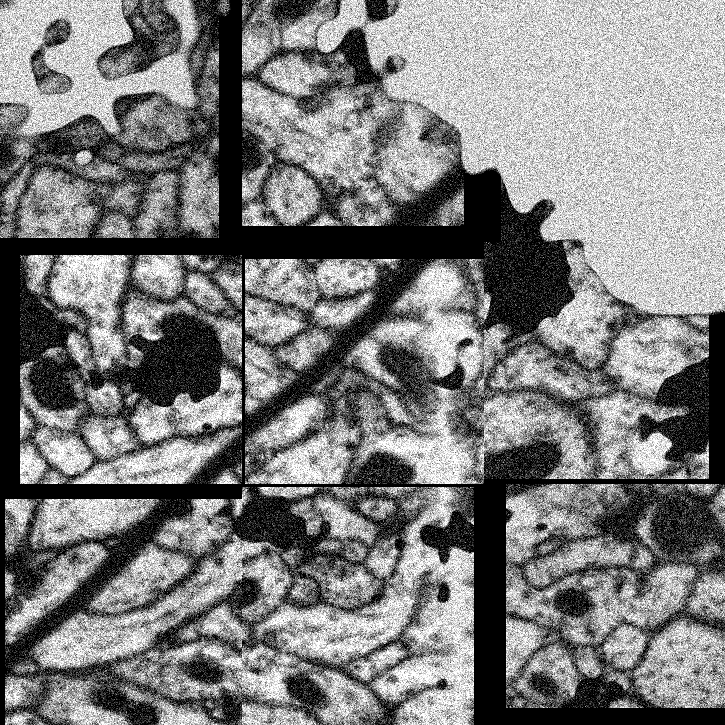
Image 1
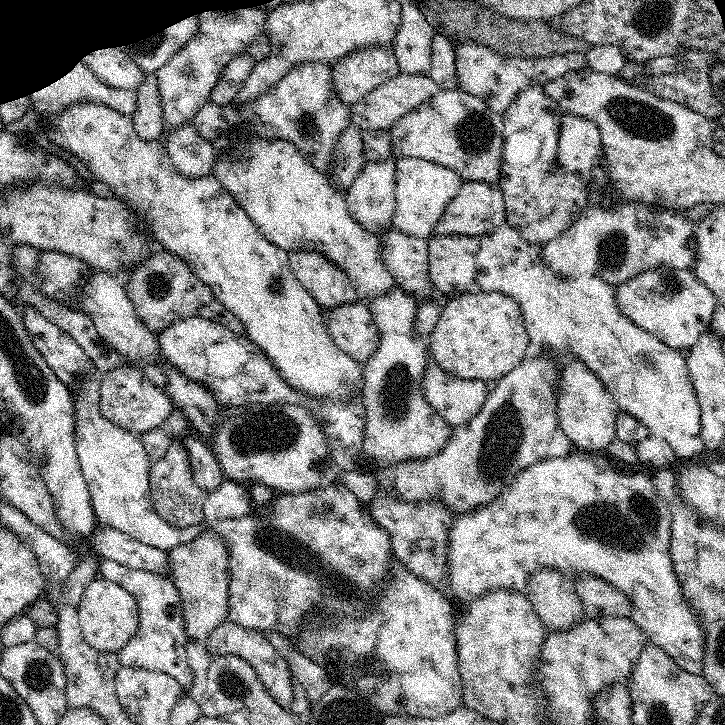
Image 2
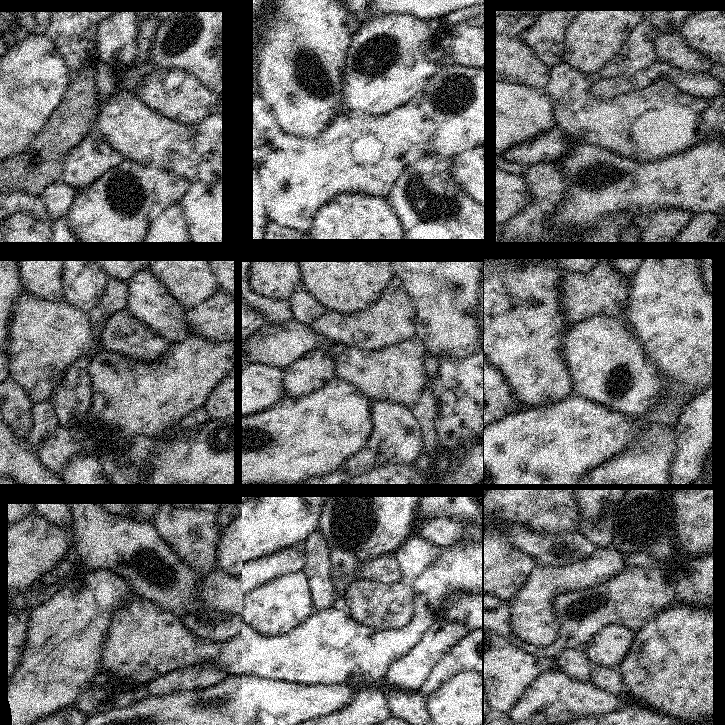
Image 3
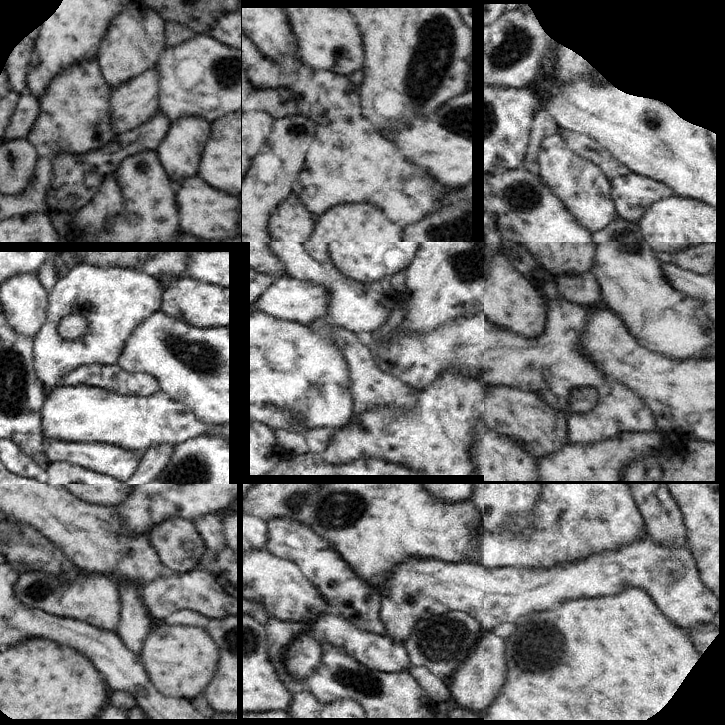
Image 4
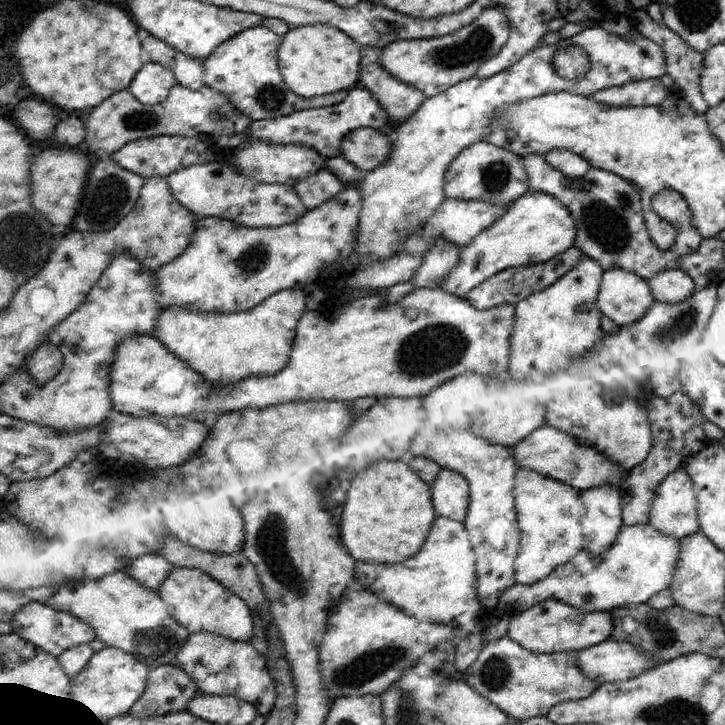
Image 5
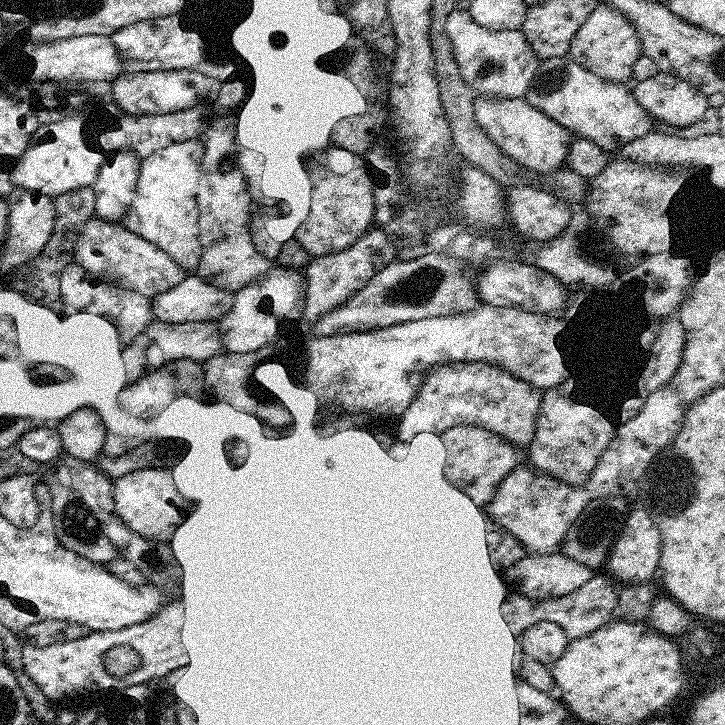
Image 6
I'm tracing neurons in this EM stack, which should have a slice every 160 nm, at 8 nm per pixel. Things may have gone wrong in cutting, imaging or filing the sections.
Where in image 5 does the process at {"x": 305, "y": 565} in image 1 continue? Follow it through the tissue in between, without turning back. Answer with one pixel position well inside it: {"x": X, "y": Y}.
{"x": 365, "y": 147}

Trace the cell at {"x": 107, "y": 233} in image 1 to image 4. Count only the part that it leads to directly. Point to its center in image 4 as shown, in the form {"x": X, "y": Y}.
{"x": 135, "y": 43}

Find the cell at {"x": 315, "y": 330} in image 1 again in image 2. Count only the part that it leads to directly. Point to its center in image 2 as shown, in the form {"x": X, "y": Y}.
{"x": 293, "y": 206}

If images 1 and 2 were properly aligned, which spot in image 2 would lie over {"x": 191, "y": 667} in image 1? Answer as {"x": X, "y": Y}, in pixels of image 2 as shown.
{"x": 29, "y": 375}

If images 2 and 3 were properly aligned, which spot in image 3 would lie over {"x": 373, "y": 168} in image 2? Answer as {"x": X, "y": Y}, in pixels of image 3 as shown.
{"x": 151, "y": 302}

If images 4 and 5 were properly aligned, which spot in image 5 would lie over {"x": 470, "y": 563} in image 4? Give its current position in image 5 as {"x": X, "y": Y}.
{"x": 115, "y": 277}

